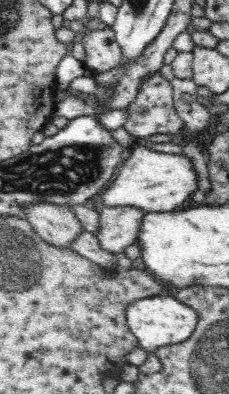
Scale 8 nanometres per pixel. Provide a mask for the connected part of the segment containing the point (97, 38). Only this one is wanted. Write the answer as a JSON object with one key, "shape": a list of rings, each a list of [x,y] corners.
{"shape":[[[110,26],[104,30],[86,31],[79,37],[86,51],[83,64],[91,71],[107,73],[120,62],[120,45],[116,43],[114,31]]]}

